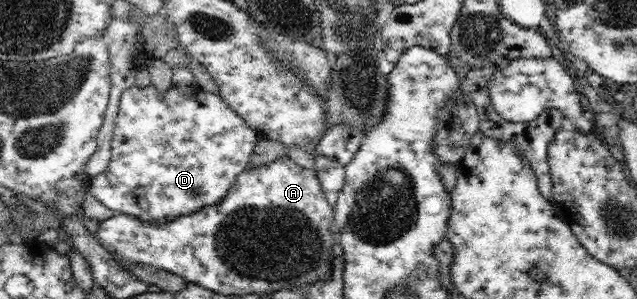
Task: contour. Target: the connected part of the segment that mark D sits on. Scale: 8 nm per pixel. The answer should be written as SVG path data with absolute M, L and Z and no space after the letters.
M154 85L148 87L130 87L122 93L119 99L119 111L116 117L116 126L112 139L112 157L106 171L91 178L89 192L94 194L102 204L106 204L114 213L126 214L140 219L144 223L166 223L172 219L178 219L182 215L190 215L194 211L201 210L206 205L214 205L222 201L222 197L228 194L232 185L236 182L237 175L240 175L249 166L251 155L258 140L262 139L253 127L248 126L219 94L206 93L198 86L173 85L162 94Z

